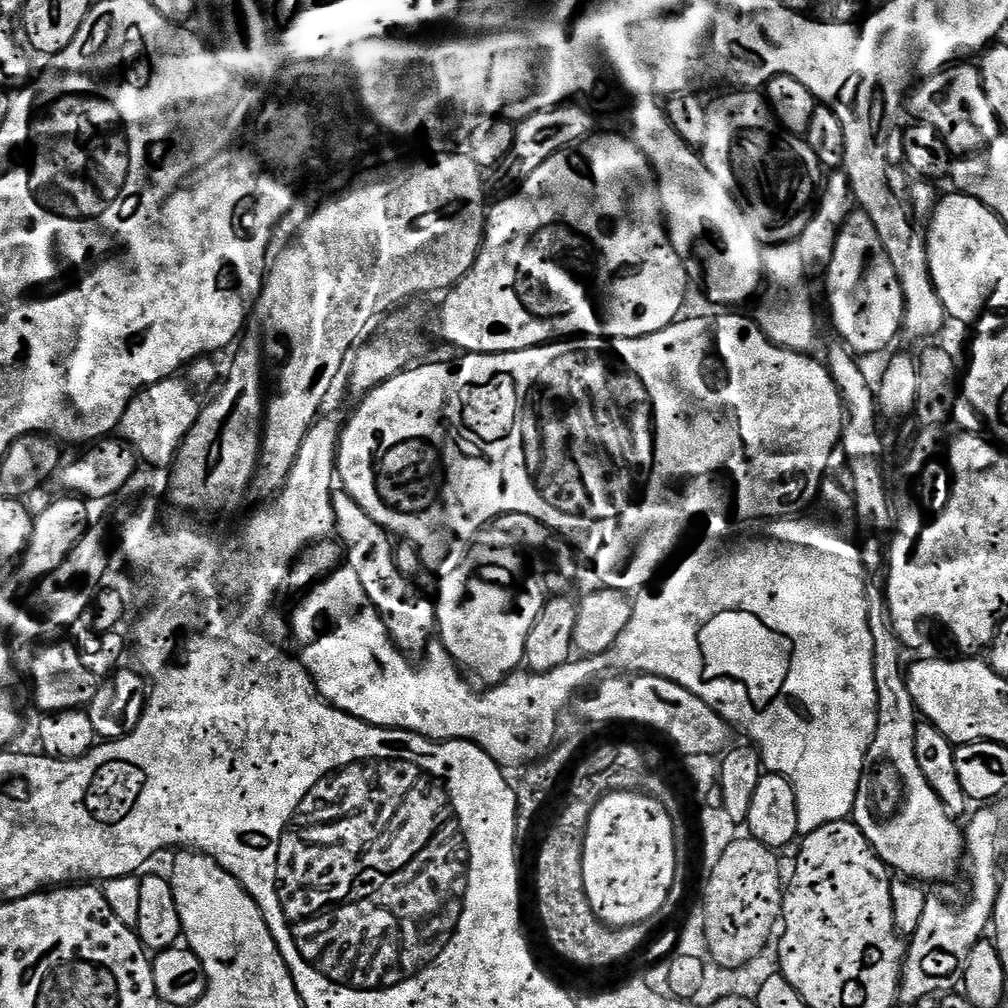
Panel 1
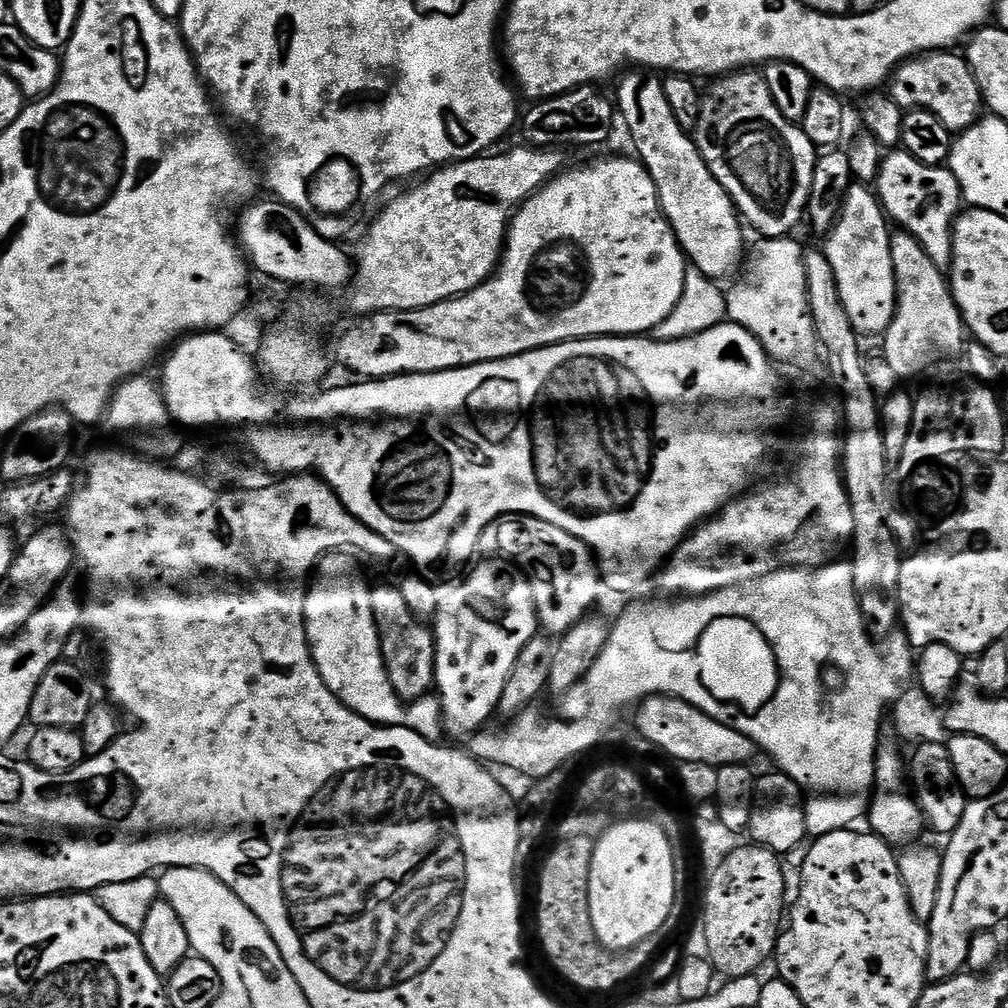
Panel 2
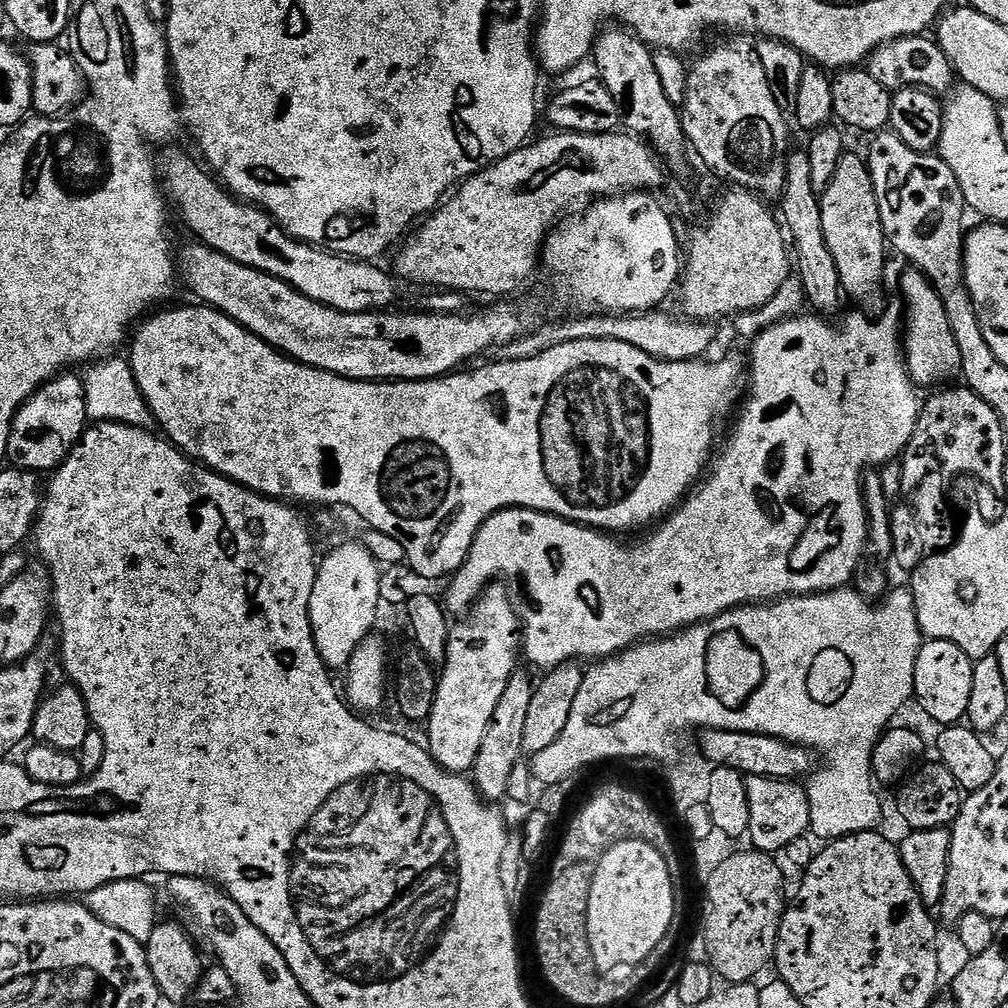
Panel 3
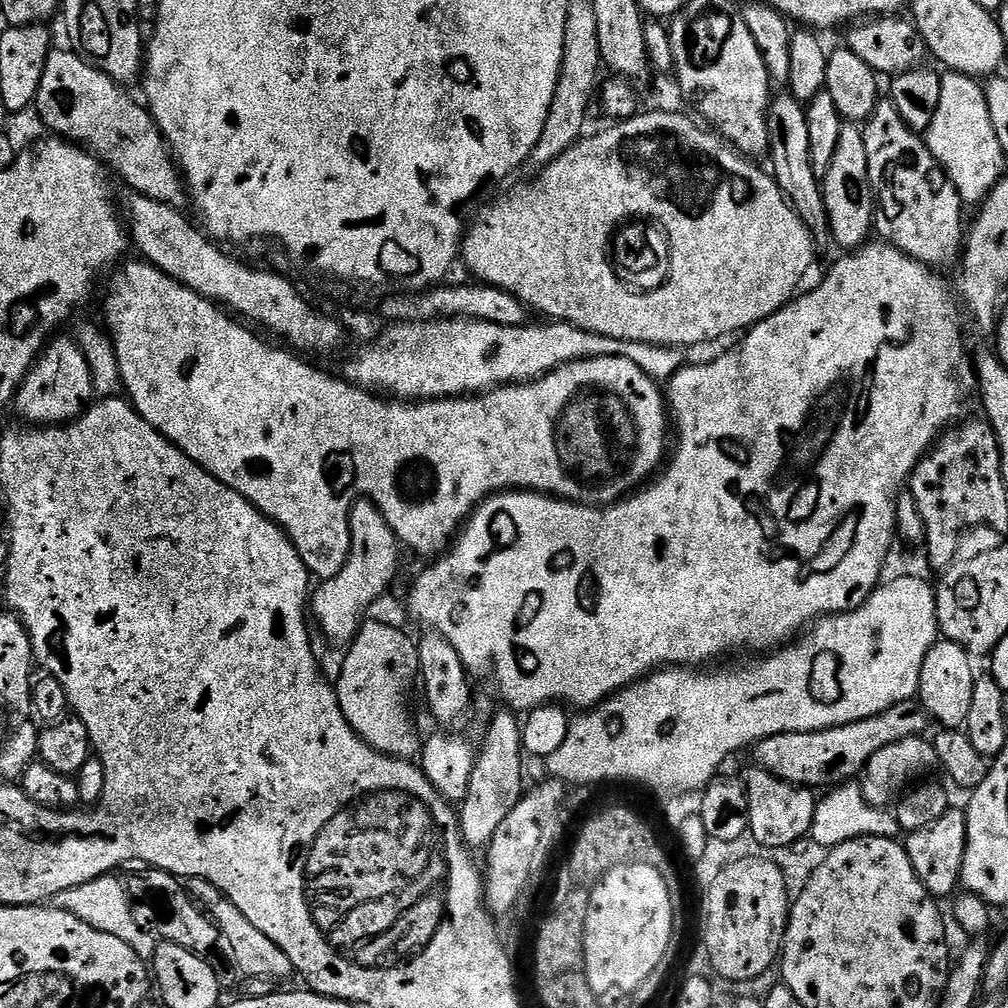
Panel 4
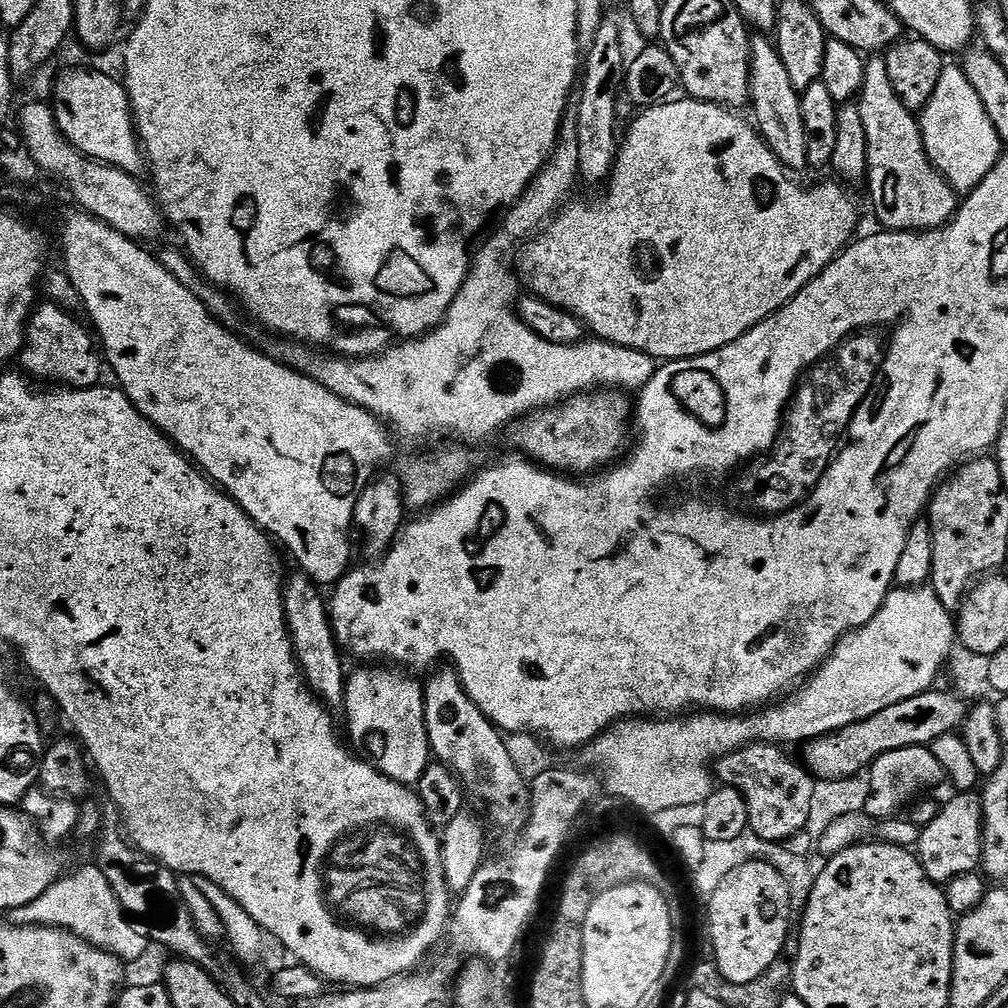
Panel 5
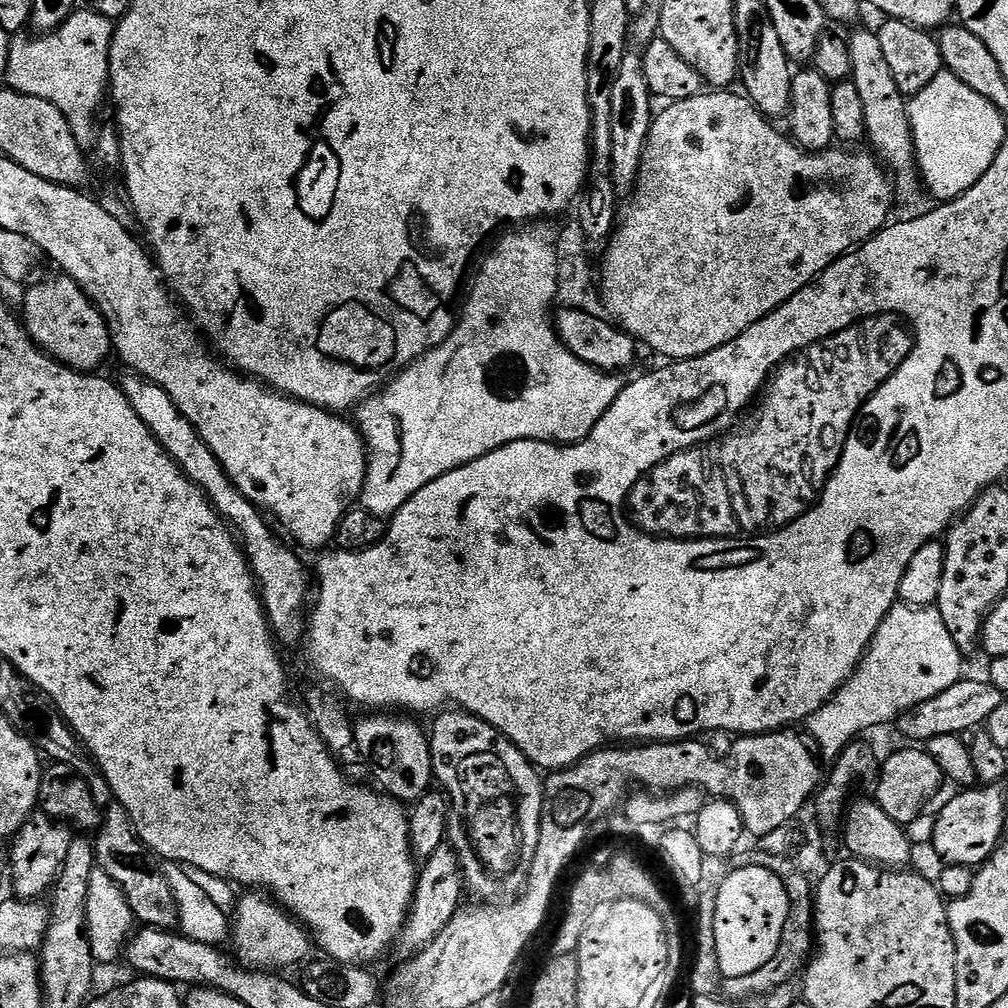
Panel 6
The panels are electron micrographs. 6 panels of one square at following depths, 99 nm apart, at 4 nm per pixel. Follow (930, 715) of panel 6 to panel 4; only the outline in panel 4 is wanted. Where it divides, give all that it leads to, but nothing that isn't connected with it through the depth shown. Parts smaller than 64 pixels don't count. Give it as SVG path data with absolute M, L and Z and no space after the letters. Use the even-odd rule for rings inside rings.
M919 699L898 702L877 716L862 718L842 726L834 726L817 732L787 732L757 739L755 767L765 768L780 780L796 784L800 788L813 790L831 789L855 781L864 768L882 750L902 738L924 736L927 733L930 717ZM853 779L853 780L852 780ZM832 784L832 785L831 785Z

